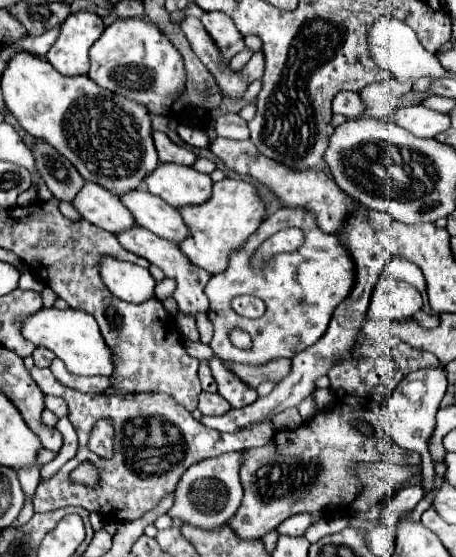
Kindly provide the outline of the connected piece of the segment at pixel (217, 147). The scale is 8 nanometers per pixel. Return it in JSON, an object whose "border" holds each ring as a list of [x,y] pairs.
{"border":[[[215,137],[211,141],[209,149],[225,163],[227,169],[233,169],[237,175],[243,175],[243,177],[253,177],[259,183],[263,183],[267,189],[271,189],[277,195],[281,207],[303,209],[303,211],[313,213],[315,221],[317,221],[317,227],[321,227],[325,233],[337,233],[341,223],[357,207],[357,203],[353,203],[353,199],[345,197],[343,191],[337,187],[337,183],[333,179],[329,179],[327,175],[313,173],[313,171],[311,173],[309,171],[293,171],[289,167],[281,167],[281,163],[261,155],[249,139],[233,141],[233,139]]]}

